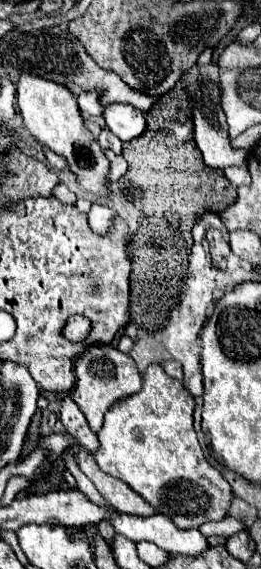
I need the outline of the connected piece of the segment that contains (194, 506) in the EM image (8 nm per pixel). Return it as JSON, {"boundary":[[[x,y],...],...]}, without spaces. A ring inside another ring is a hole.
{"boundary":[[[150,365],[144,373],[142,391],[116,401],[106,413],[104,425],[98,431],[100,449],[94,455],[104,473],[128,483],[144,501],[150,501],[156,513],[170,517],[172,523],[180,529],[196,529],[206,521],[222,521],[228,515],[228,507],[232,501],[228,481],[206,461],[202,453],[192,425],[192,411],[194,399],[184,389],[182,381],[168,377],[160,365]]]}

